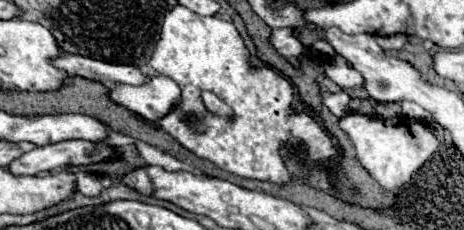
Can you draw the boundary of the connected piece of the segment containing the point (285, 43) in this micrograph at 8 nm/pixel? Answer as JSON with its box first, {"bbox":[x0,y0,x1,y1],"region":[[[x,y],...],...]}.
{"bbox":[270,28,306,60],"region":[[[272,28],[270,32],[270,44],[274,46],[274,50],[284,56],[286,60],[298,58],[306,46],[302,44],[302,40],[294,34],[292,28]]]}

